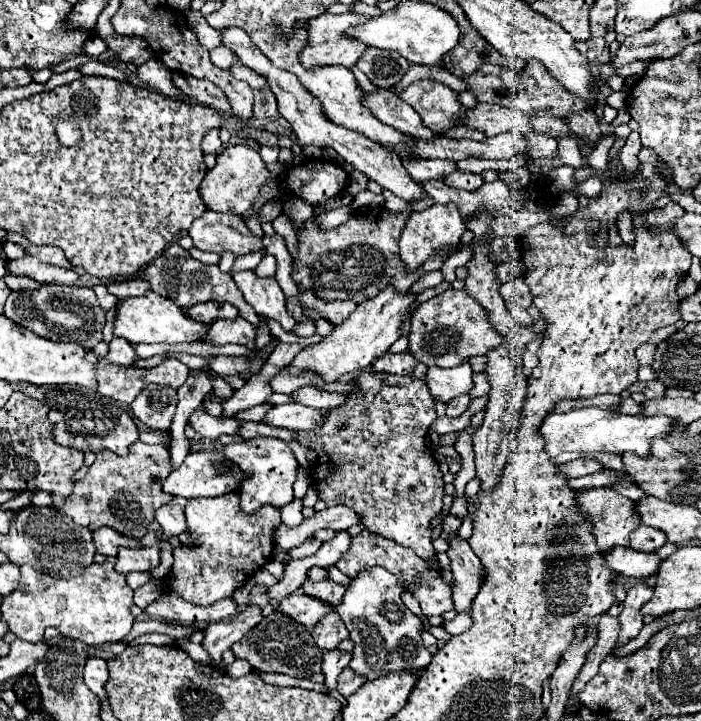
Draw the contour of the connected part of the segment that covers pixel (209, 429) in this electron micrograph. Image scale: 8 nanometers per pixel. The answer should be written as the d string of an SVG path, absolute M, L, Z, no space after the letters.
M196 408L196 412L190 418L192 428L206 440L216 440L222 434L238 434L240 420L236 418L214 418L204 412L204 408Z

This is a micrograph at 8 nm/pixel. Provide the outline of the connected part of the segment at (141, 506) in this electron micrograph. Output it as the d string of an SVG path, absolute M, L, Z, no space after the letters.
M136 440L126 458L102 450L96 454L88 474L74 484L72 496L68 496L58 512L70 516L78 526L86 526L92 532L108 526L122 536L140 540L148 534L148 526L154 522L154 512L172 500L172 496L162 492L162 482L170 472L170 452L164 446L148 446Z

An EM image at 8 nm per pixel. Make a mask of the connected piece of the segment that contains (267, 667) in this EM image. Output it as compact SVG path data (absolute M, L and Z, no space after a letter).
M282 614L266 616L258 628L252 628L240 642L232 646L232 652L236 658L246 658L252 668L262 672L280 672L294 678L308 678L322 672L322 652L312 640L310 632L302 624L296 624L292 618Z

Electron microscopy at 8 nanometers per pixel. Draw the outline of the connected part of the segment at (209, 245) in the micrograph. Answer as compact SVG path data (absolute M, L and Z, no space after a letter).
M206 210L192 226L190 236L196 248L206 252L232 252L236 256L264 250L262 238L254 236L242 216Z

